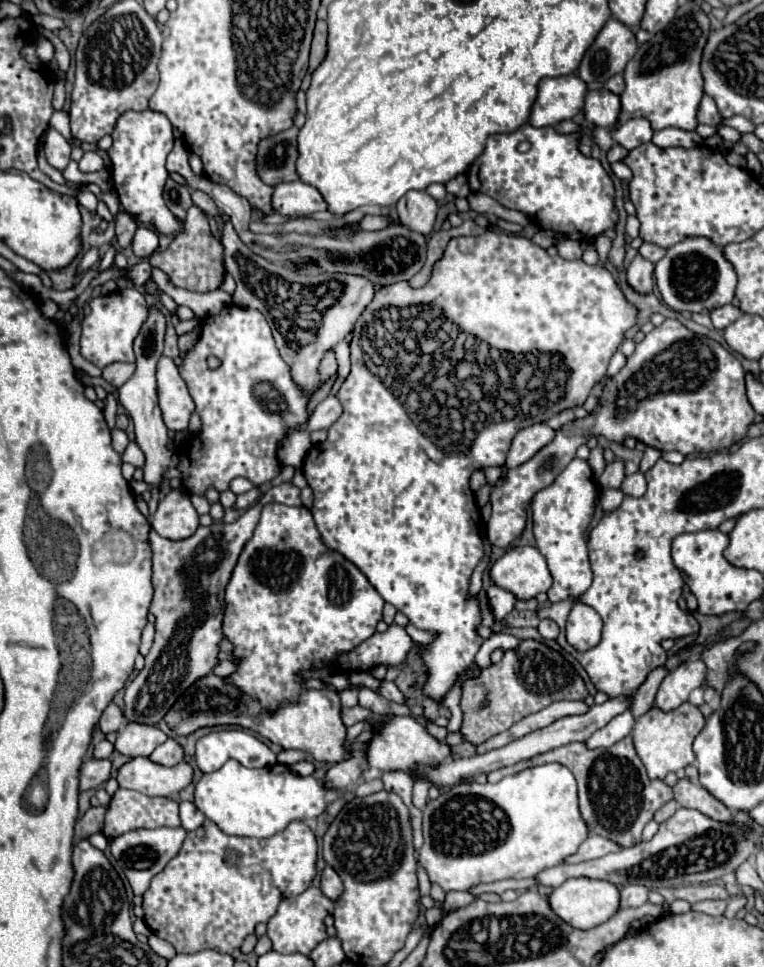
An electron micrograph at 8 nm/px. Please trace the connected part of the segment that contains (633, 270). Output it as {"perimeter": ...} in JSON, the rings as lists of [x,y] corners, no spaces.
{"perimeter":[[[638,253],[628,267],[628,283],[640,293],[650,293],[652,287],[654,287],[654,277],[652,275],[654,275],[654,263],[646,261]]]}

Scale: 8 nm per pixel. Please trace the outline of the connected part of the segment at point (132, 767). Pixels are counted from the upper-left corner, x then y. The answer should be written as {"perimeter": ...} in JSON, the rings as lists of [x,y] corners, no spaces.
{"perimeter":[[[134,757],[118,771],[118,783],[124,789],[136,789],[146,795],[174,797],[178,791],[192,783],[192,767],[182,761],[174,767],[152,763],[148,757]]]}

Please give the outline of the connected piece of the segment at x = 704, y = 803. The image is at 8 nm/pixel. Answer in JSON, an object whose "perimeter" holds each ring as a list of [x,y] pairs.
{"perimeter":[[[682,777],[674,785],[674,799],[680,807],[696,809],[714,821],[732,821],[734,819],[732,811],[726,805],[722,805],[718,799],[714,799],[702,785],[696,785],[686,777]]]}

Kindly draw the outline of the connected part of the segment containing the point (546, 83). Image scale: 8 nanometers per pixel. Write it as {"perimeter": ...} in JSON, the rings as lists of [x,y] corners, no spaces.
{"perimeter":[[[576,75],[542,79],[538,83],[538,97],[532,107],[530,125],[546,127],[572,119],[584,109],[586,93],[588,85]]]}

